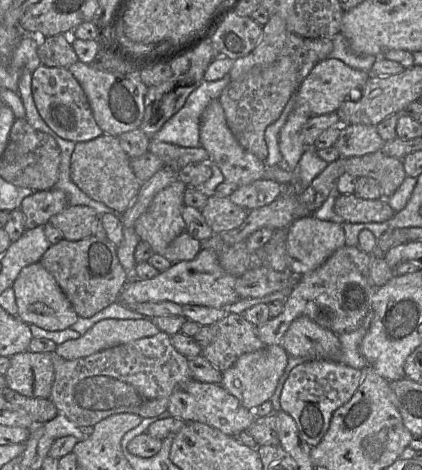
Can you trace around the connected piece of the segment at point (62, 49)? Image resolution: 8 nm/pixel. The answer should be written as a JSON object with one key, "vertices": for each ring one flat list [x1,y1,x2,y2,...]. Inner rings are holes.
{"vertices":[[70,34,40,38,37,55,42,65,49,67,68,67,79,61]]}

